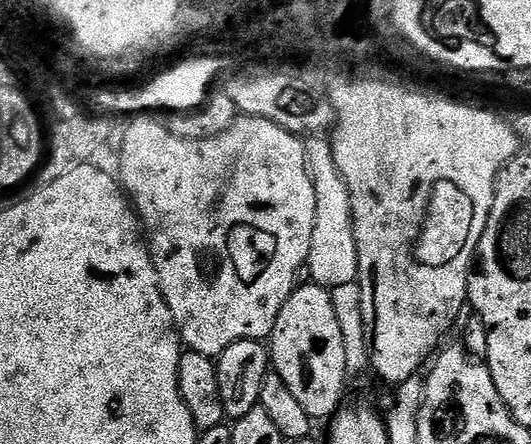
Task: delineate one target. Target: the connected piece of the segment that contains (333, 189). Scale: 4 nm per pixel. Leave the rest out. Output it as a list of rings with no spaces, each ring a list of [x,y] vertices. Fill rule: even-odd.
[[[322,134],[307,135],[304,140],[306,146],[306,169],[312,178],[312,186],[316,190],[316,222],[312,230],[312,246],[308,250],[306,267],[311,271],[311,281],[322,288],[345,286],[346,283],[358,279],[358,247],[354,233],[354,219],[350,213],[350,195],[346,189],[344,178],[334,161],[332,146],[329,139]]]

